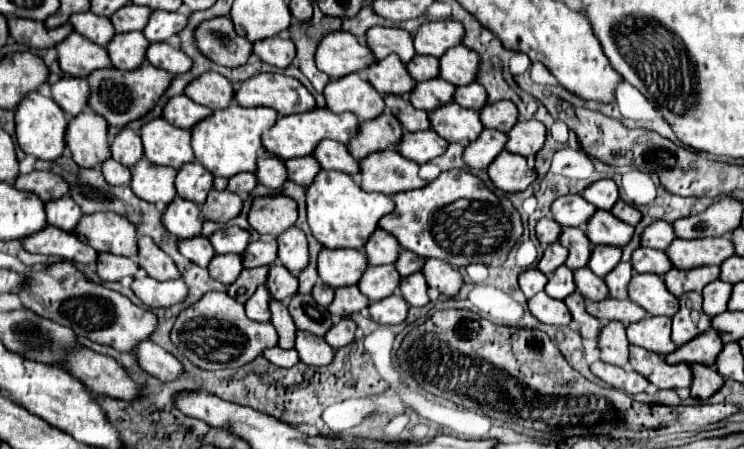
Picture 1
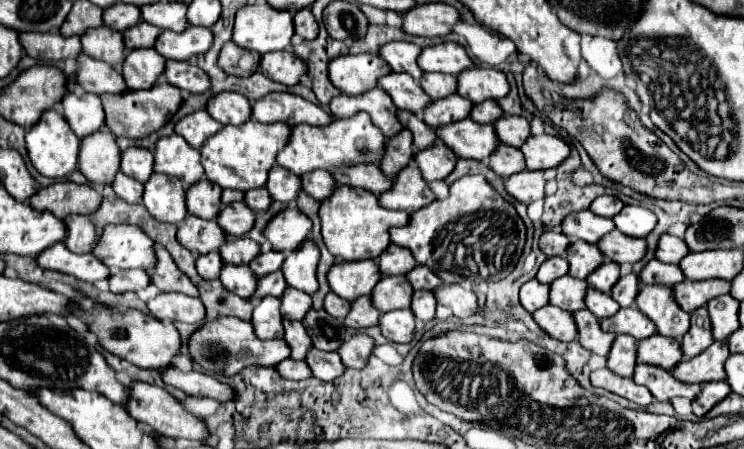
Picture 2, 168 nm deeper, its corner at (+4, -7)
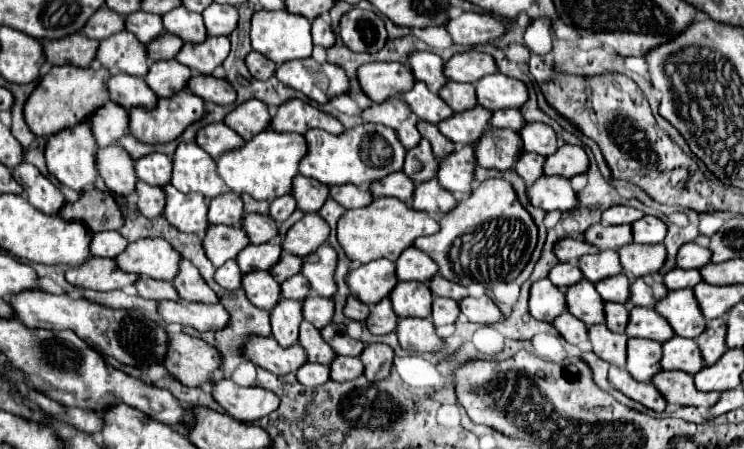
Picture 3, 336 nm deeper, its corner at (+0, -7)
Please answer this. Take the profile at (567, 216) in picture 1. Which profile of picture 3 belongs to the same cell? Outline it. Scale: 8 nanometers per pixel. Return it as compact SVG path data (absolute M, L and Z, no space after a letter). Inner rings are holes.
M600 223L588 227L584 231L584 239L592 243L596 249L618 249L626 243L632 243L632 229L628 225L616 225L616 227L604 227Z

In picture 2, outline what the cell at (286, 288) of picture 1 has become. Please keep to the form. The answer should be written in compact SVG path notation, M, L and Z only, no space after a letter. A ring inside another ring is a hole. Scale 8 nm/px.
M288 287L280 299L282 299L280 311L282 311L282 315L286 319L302 321L304 315L312 309L312 297L308 293L304 293L304 291L294 289L294 287Z

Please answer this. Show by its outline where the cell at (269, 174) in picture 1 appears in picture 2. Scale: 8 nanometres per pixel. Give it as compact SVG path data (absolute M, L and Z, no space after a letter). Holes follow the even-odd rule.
M274 167L270 171L266 189L270 191L270 195L272 195L274 201L292 203L292 201L296 201L296 195L300 195L302 183L300 183L300 177L294 175L294 173L290 173L288 169Z

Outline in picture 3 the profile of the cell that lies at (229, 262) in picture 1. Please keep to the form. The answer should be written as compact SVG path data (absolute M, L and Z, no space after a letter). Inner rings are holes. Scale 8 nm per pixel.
M250 271L242 275L242 289L246 297L260 309L270 311L280 299L280 285L268 271Z

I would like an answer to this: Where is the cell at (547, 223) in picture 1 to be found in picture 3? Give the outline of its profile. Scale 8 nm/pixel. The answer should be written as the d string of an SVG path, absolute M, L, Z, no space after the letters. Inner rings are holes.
M558 239L554 243L554 255L558 257L558 261L578 261L578 257L586 255L586 253L596 253L598 249L590 243L586 243L584 239Z

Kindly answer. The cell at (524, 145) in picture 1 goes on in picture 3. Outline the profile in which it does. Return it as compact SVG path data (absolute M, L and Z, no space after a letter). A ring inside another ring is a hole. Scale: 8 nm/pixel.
M564 143L556 149L556 153L548 155L544 161L544 175L560 175L560 177L574 177L584 173L588 167L586 151L580 145Z

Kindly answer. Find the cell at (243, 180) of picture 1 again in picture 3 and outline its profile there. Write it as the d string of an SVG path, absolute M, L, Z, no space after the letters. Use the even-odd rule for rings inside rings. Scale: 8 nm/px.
M282 195L282 197L276 197L272 203L270 203L270 217L274 221L284 221L292 211L296 209L296 201L292 199L292 195Z

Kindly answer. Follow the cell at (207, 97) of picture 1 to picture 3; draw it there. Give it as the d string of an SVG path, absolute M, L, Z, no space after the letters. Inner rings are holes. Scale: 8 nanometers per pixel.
M248 99L236 105L224 119L224 123L234 129L242 139L252 139L256 133L268 127L268 107L258 99Z

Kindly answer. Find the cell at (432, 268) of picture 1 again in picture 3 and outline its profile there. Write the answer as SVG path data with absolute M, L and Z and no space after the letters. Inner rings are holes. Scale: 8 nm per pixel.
M466 297L460 301L460 311L468 317L468 321L472 323L482 323L482 325L492 325L498 323L502 319L502 313L498 309L498 305L488 297Z

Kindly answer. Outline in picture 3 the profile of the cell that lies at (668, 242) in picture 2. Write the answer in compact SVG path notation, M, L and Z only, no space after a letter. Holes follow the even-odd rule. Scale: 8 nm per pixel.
M690 241L678 249L676 265L680 269L700 269L706 263L710 263L710 251L706 247L700 247L694 241Z

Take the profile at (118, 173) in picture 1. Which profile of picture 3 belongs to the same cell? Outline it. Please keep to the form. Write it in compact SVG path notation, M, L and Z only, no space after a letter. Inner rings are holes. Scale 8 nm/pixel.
M144 181L136 183L136 207L142 215L146 217L156 217L162 213L162 205L164 205L164 193L160 191L160 187L152 187Z

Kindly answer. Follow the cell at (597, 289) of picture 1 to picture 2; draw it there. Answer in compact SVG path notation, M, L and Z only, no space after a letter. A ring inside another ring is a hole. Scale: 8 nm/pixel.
M588 289L586 293L586 307L598 317L598 319L606 319L606 317L612 317L620 305L608 295L608 293L602 293L602 291L596 291L596 289Z

